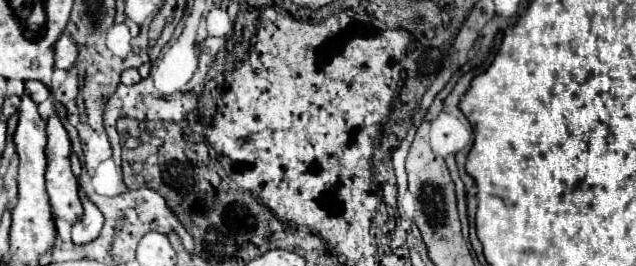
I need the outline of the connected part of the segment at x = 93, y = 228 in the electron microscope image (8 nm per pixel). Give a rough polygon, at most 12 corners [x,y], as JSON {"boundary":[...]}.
{"boundary":[[83,189],[85,219],[71,231],[75,245],[91,243],[103,227],[101,211]]}

